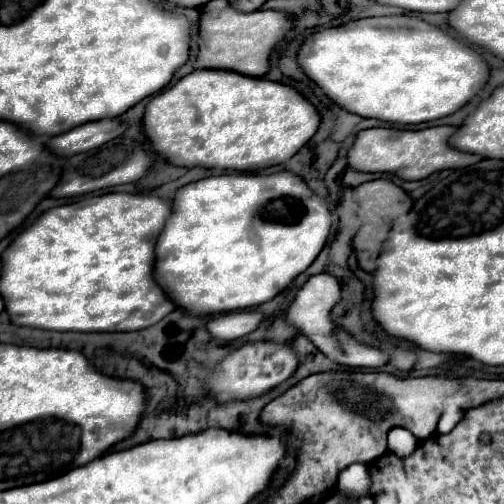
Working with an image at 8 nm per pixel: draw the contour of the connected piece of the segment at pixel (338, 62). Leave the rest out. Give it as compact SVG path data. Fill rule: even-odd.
M416 15L368 17L318 31L304 41L300 65L346 111L404 125L456 113L490 77L480 53Z

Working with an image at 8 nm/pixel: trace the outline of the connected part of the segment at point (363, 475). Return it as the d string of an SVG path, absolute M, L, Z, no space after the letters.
M350 465L348 469L342 469L338 475L338 491L352 497L364 495L368 491L368 467Z

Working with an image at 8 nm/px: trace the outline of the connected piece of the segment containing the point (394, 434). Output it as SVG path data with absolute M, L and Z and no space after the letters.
M392 429L388 433L388 449L396 455L408 455L416 449L416 437L408 429Z

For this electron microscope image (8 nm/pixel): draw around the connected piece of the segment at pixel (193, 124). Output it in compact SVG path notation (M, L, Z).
M196 69L182 77L176 85L156 95L144 113L144 131L152 147L162 153L170 163L180 167L210 167L210 169L236 169L258 171L264 167L280 165L294 157L318 131L320 113L304 99L294 87L242 75L226 69Z

